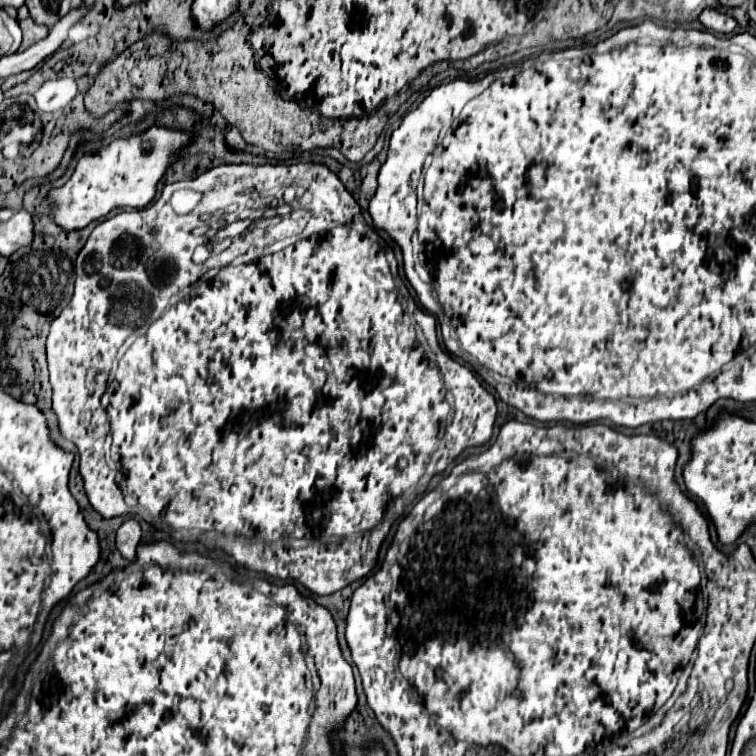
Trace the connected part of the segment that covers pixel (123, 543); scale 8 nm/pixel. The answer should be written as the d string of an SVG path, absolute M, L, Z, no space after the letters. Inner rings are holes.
M128 519L116 531L116 547L120 549L126 561L134 561L136 547L140 543L140 523L136 519Z

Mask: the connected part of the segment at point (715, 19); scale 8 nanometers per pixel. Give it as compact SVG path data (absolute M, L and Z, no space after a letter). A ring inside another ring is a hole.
M704 9L700 13L700 23L714 33L732 33L736 29L736 19L720 9Z

